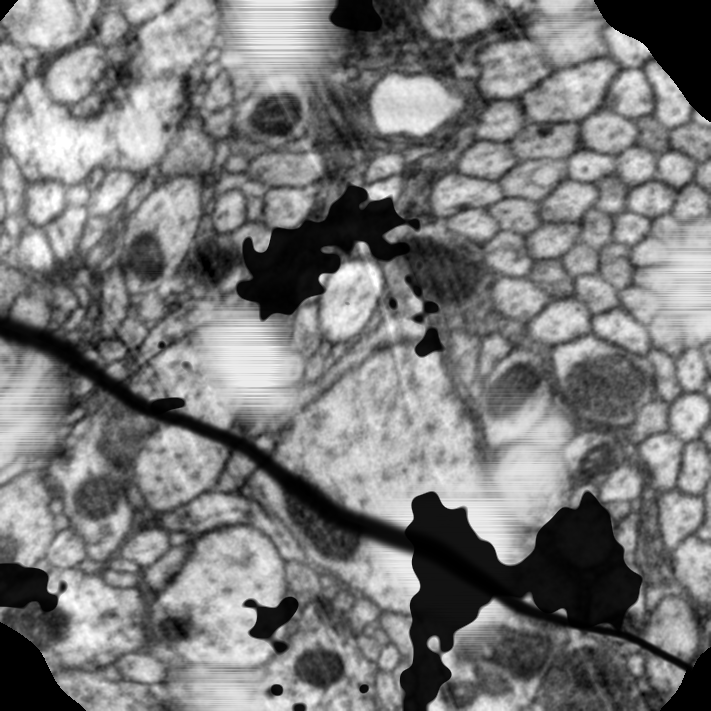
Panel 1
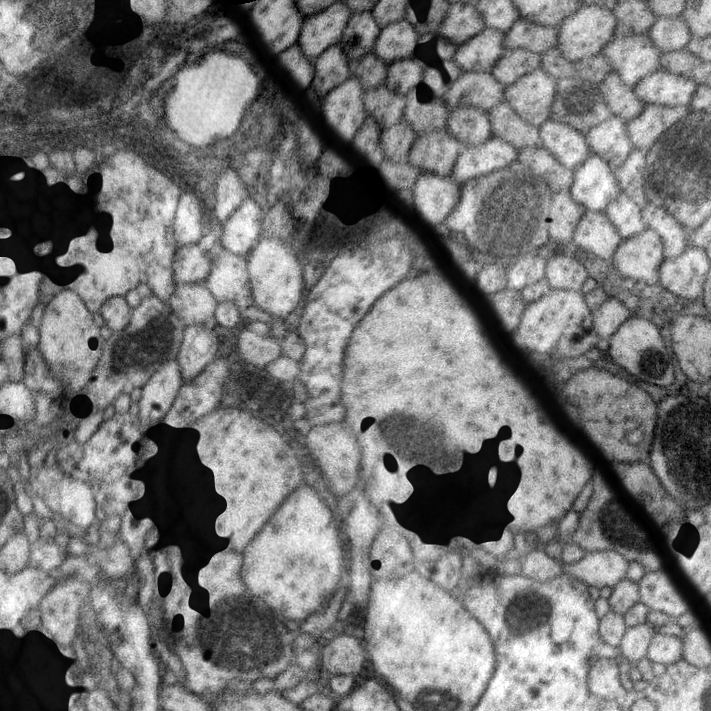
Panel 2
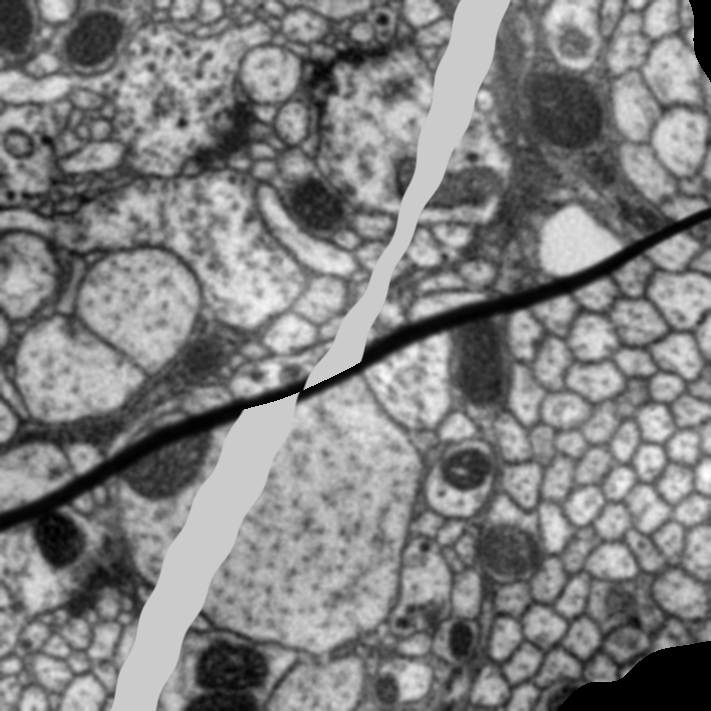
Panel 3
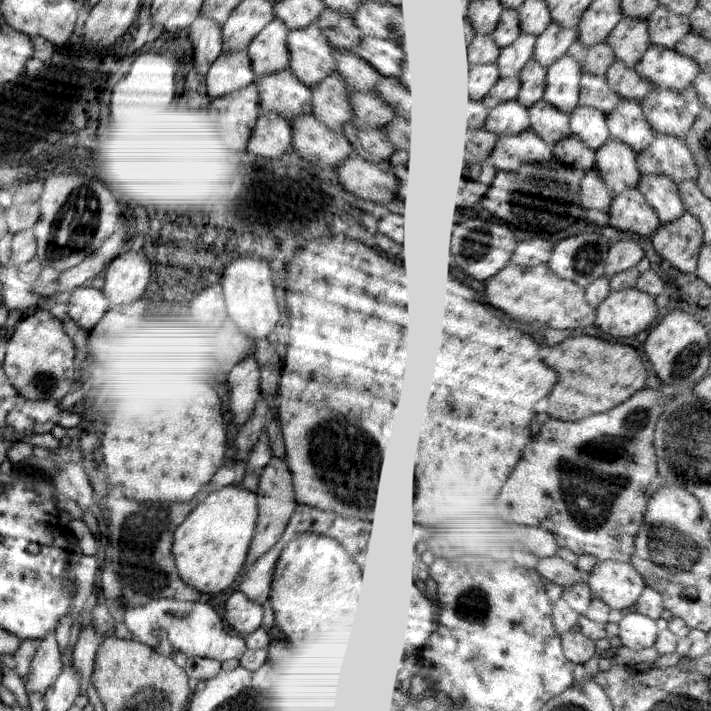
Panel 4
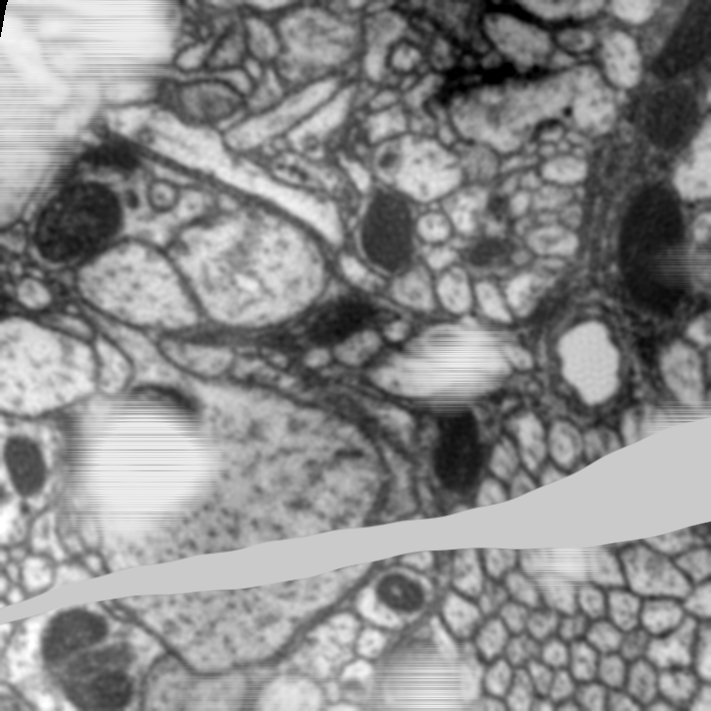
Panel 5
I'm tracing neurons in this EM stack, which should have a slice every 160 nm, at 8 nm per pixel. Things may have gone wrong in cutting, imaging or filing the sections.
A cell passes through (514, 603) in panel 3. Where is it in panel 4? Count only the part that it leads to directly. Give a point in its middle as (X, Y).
(595, 198)

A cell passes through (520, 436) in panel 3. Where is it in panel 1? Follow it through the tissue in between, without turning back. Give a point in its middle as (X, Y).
(519, 299)

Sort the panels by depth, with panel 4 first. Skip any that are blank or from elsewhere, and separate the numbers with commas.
4, 1, 5, 2, 3

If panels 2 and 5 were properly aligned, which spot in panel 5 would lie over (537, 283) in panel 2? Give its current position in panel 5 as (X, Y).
(350, 694)

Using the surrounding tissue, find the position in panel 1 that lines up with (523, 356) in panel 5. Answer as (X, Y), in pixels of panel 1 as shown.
(402, 167)

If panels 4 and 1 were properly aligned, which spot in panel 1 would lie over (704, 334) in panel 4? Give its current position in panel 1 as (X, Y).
(639, 618)

